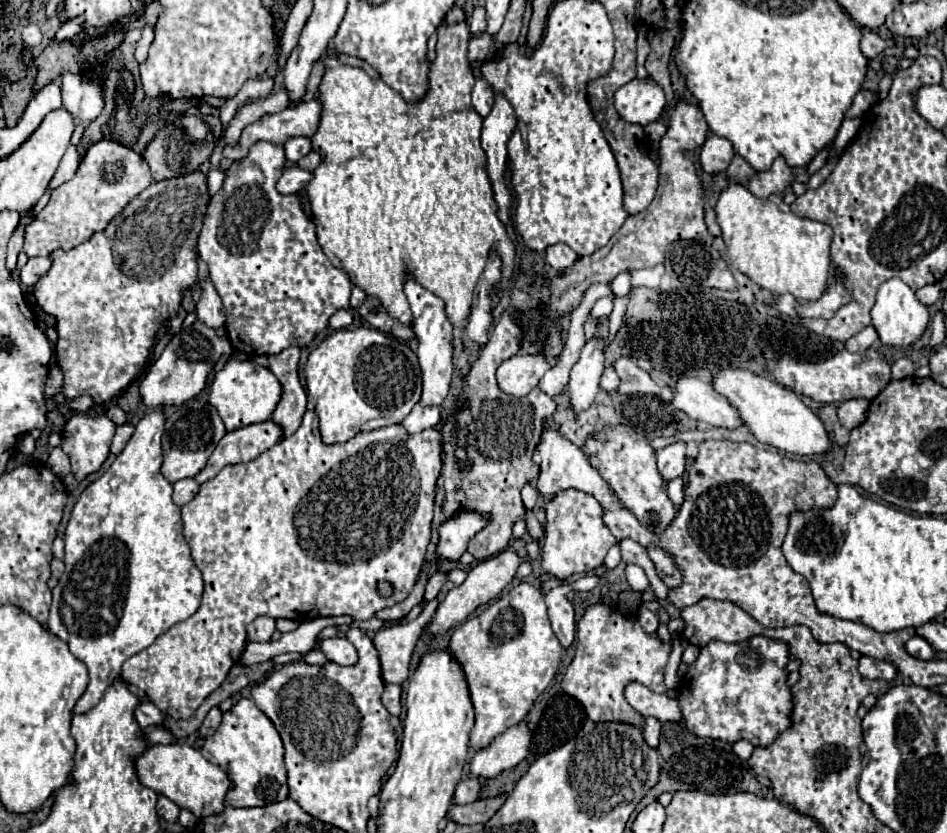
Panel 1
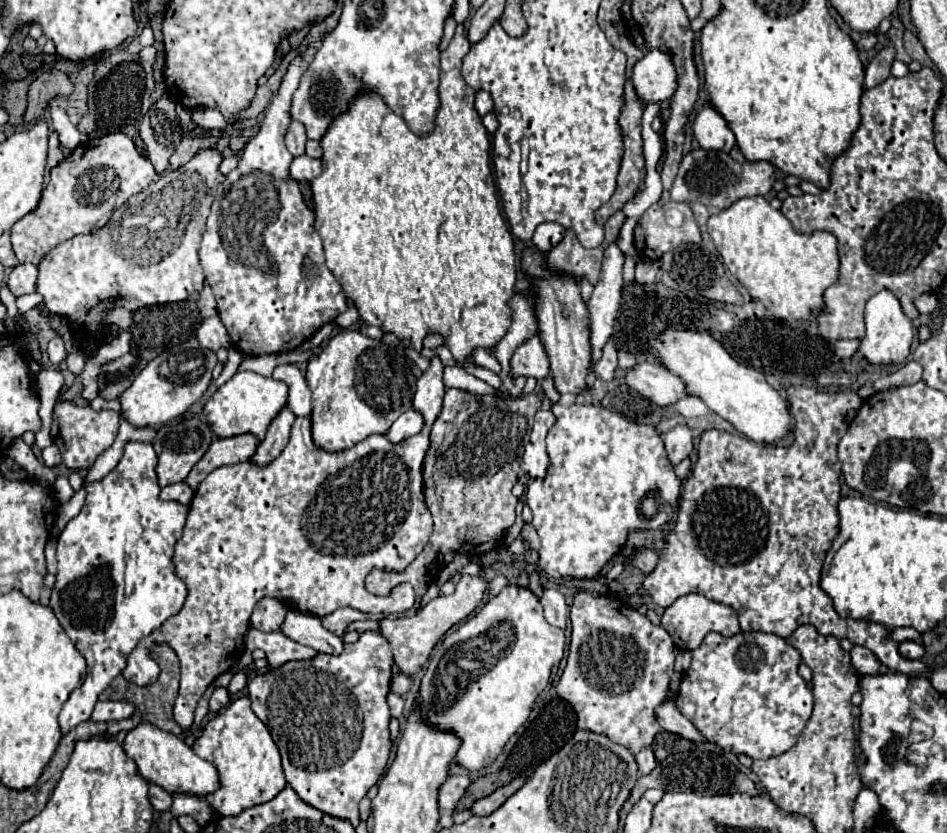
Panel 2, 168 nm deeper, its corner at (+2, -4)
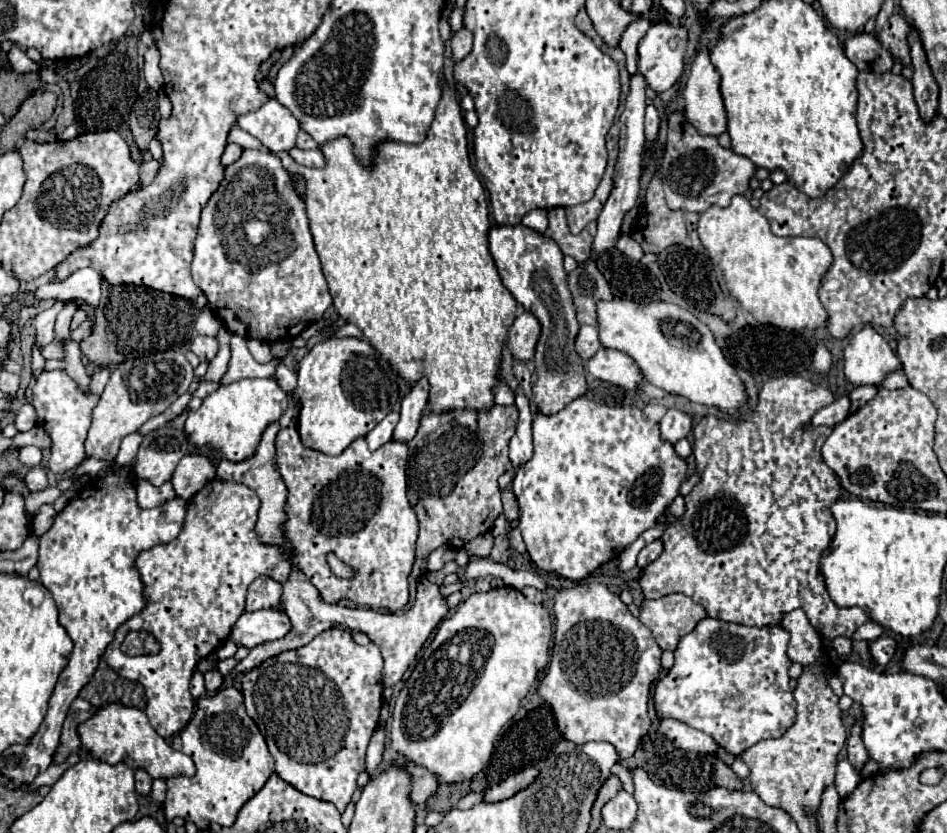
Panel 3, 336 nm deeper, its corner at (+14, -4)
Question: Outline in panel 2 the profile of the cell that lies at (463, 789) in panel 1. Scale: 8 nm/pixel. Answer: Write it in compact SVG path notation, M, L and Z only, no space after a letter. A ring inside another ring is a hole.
M450 774L446 782L442 782L440 792L438 792L438 808L440 812L452 812L462 794L466 792L470 784L470 778L466 774Z

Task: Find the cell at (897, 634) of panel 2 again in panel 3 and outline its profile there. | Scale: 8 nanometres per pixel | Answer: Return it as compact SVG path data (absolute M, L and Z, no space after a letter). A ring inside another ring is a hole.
M868 620L866 624L862 624L856 634L854 634L854 640L868 640L868 642L874 642L876 638L880 638L884 634L884 628L878 626L876 622Z

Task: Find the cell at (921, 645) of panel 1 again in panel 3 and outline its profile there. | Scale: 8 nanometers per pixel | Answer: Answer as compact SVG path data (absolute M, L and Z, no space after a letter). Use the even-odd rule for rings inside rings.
M882 636L882 638L878 638L870 644L870 652L872 652L872 658L878 664L886 666L890 662L890 658L894 656L894 652L896 652L896 640L890 638L890 636Z

